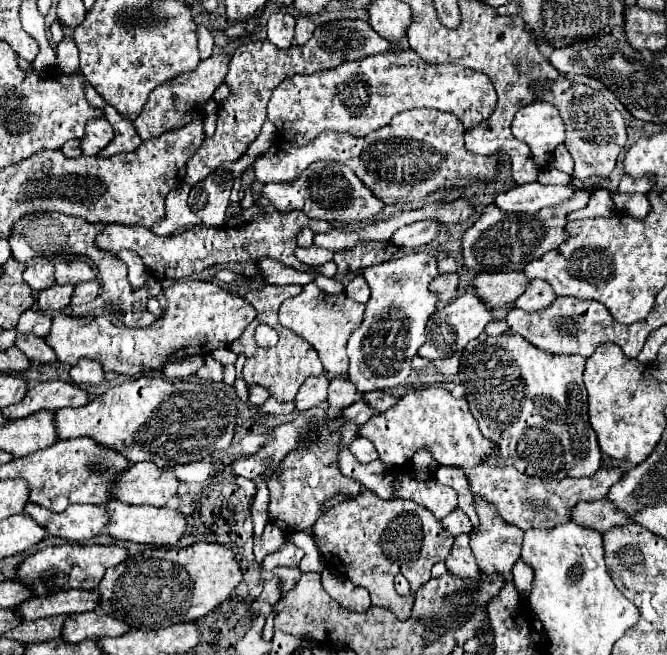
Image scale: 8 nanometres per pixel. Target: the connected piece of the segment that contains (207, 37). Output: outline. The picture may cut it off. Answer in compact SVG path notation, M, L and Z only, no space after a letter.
M199 27L197 37L199 37L199 53L201 53L201 59L205 59L205 57L209 57L213 53L213 35L205 27Z

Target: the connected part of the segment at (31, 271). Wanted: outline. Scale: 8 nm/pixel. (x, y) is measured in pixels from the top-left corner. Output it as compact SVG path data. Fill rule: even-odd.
M33 263L25 269L23 279L35 293L39 293L39 291L43 291L55 283L53 265L51 263Z

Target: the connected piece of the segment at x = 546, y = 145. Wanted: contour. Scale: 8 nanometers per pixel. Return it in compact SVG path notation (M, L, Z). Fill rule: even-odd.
M535 101L517 111L511 131L515 139L529 145L531 157L541 169L549 165L557 145L565 143L565 123L547 101Z

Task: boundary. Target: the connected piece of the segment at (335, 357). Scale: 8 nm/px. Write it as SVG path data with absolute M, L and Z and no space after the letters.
M309 283L309 285L305 285L305 293L281 303L279 321L283 327L289 327L291 331L295 331L299 337L303 337L307 343L311 343L315 347L327 373L345 375L347 365L349 365L345 345L347 345L349 335L361 325L363 309L365 307L357 301L351 301L345 295L345 291L341 291L337 295L329 295L329 293L321 291L315 283Z

